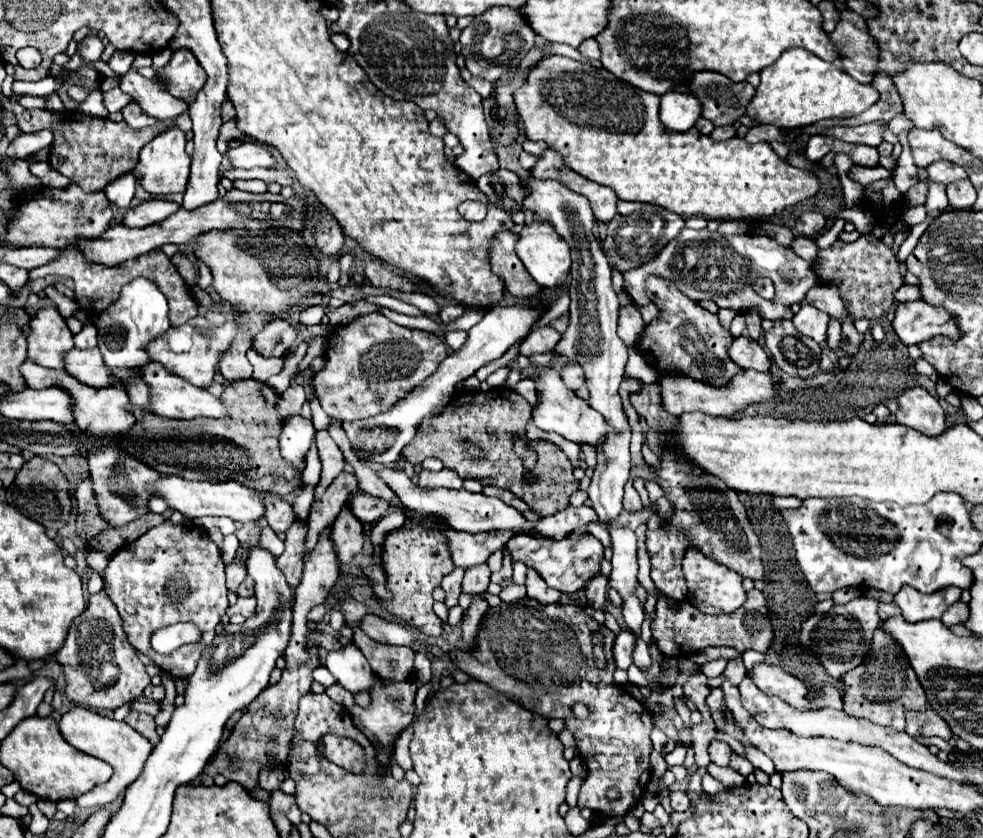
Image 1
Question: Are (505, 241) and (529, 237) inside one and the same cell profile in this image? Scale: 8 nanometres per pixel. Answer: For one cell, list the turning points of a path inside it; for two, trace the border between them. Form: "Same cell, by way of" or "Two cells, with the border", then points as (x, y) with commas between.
Two cells, with the border (518, 235), (518, 242), (516, 242), (515, 247), (516, 254), (526, 267), (528, 274), (532, 276), (538, 286), (541, 286), (542, 290)

